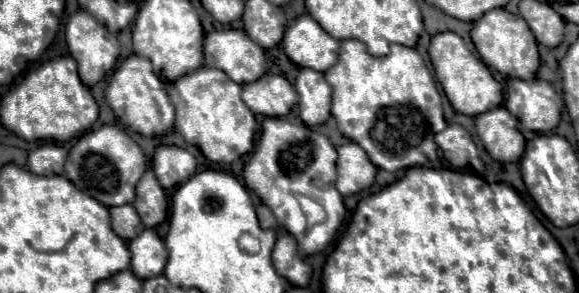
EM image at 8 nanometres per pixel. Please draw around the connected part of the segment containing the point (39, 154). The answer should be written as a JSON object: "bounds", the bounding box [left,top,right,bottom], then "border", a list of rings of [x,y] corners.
{"bounds":[28,144,68,176],"border":[[[44,144],[30,152],[28,156],[28,170],[40,176],[52,176],[52,174],[64,174],[64,162],[66,162],[68,150],[56,144]]]}

